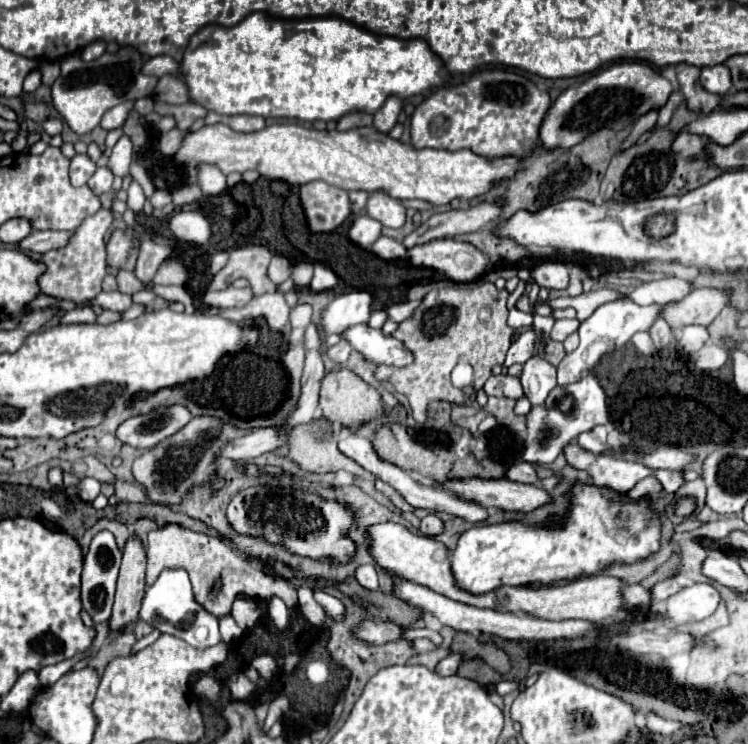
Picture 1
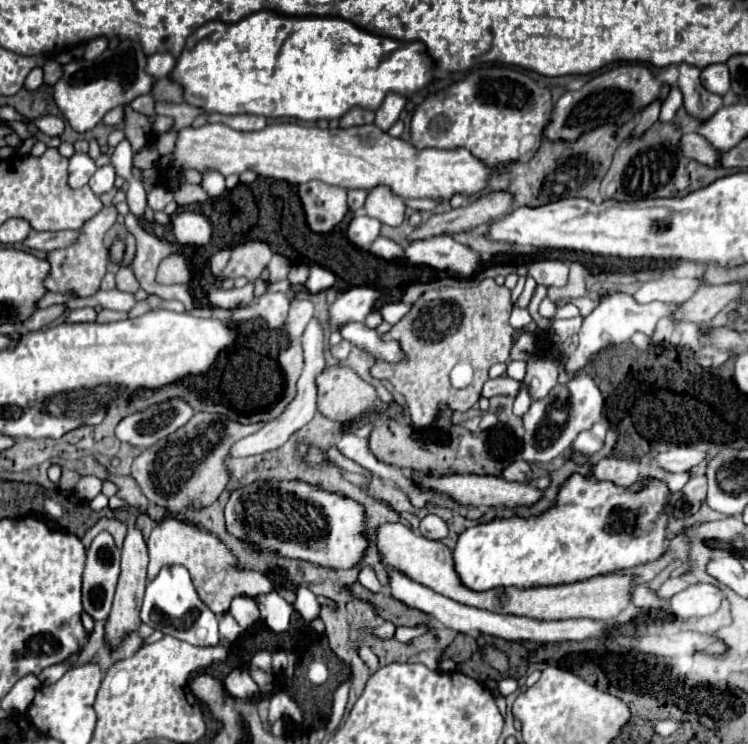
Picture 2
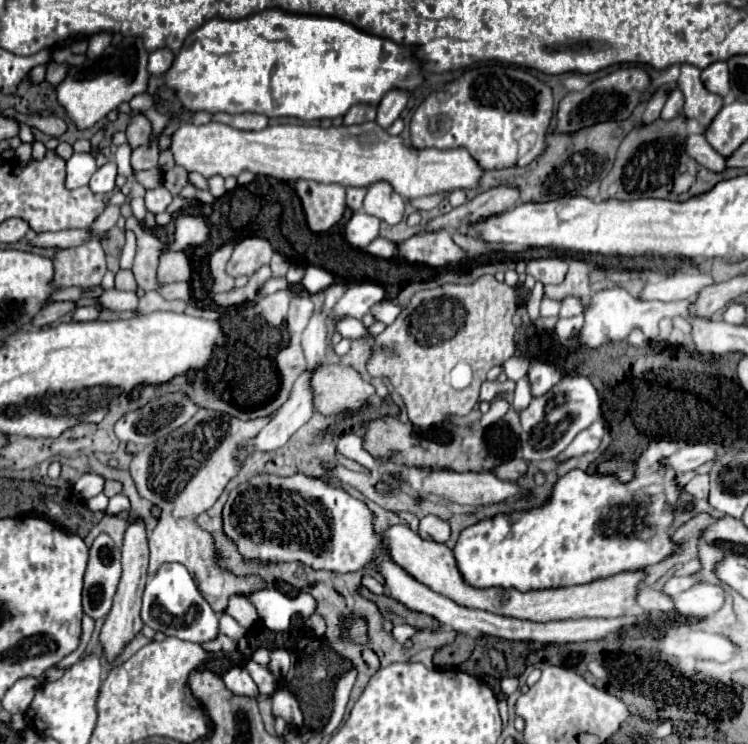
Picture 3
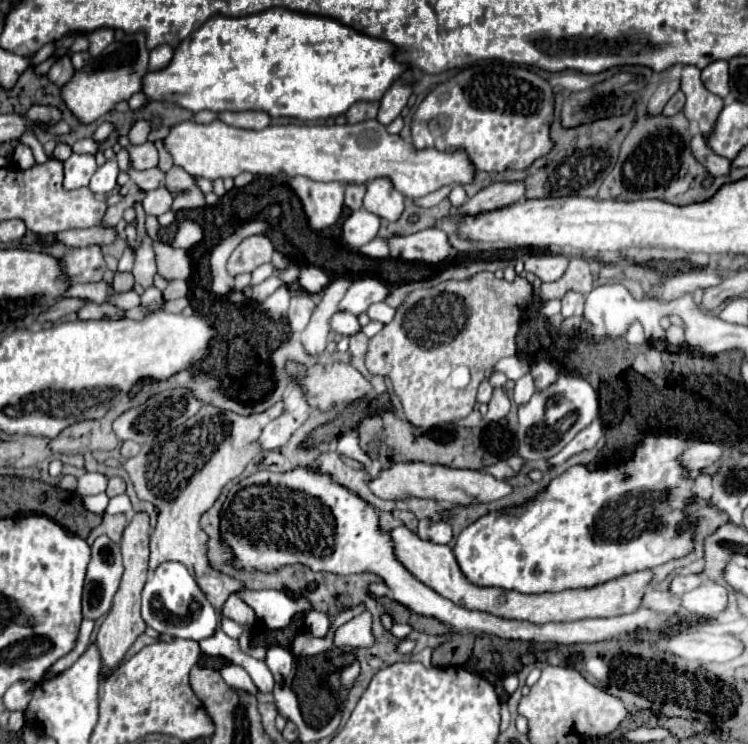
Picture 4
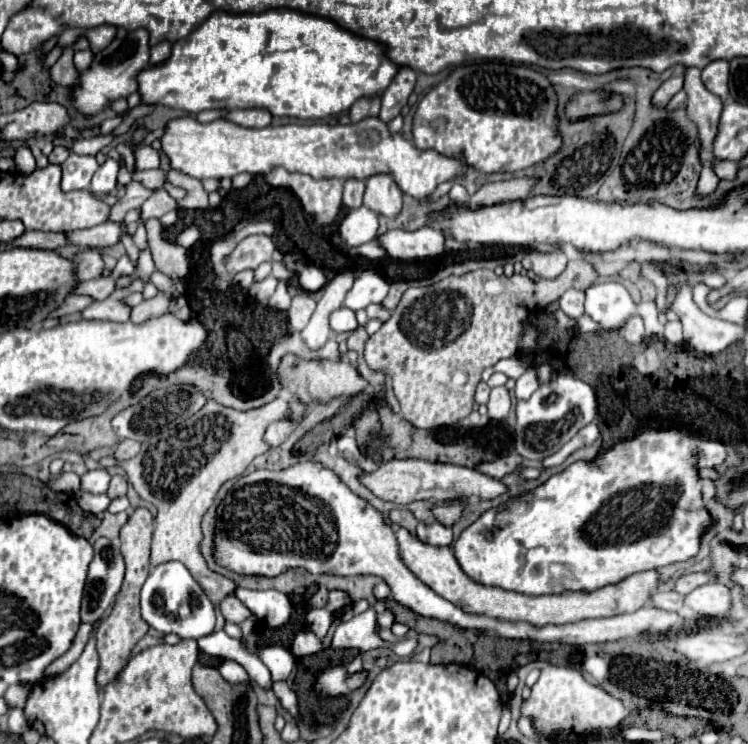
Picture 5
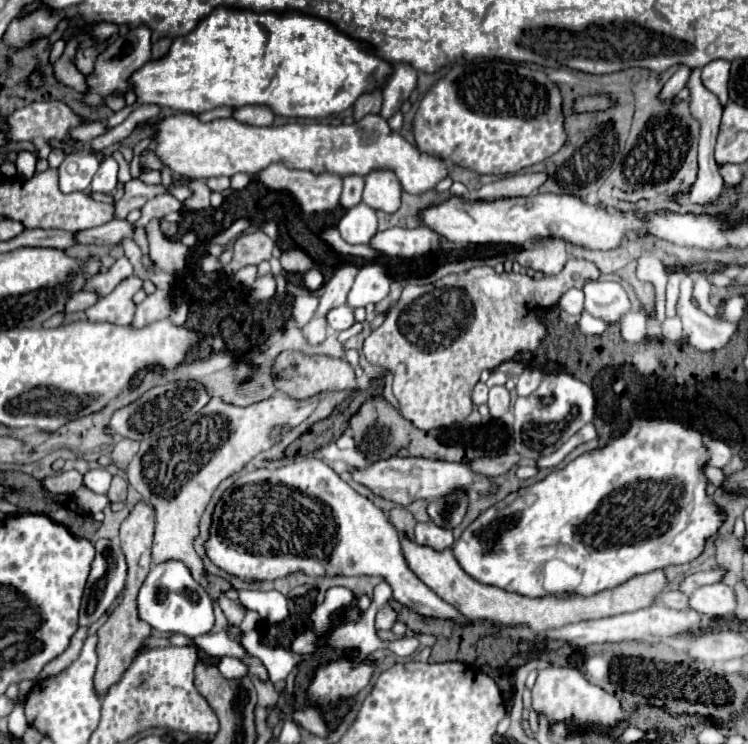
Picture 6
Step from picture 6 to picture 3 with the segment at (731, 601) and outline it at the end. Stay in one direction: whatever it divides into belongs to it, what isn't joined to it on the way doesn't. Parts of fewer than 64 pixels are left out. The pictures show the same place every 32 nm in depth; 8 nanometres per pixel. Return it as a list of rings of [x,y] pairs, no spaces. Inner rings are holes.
[[[708,582],[696,584],[674,598],[674,608],[684,618],[712,616],[722,608],[722,604],[724,604],[724,590],[718,584],[708,584]]]

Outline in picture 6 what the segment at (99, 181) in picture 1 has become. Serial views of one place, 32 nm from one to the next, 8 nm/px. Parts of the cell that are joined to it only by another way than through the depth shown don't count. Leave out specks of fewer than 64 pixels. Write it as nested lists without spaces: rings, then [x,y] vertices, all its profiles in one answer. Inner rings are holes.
[[[106,156],[104,162],[100,164],[96,176],[92,178],[90,190],[92,192],[102,192],[102,194],[110,194],[116,188],[116,174],[118,174],[118,162],[112,156]]]

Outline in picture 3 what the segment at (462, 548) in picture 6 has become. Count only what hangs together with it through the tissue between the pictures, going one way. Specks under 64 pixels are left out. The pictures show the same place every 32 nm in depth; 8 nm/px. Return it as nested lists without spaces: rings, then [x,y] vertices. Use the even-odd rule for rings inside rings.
[[[660,440],[650,442],[636,462],[636,478],[628,484],[620,484],[612,476],[586,474],[582,470],[570,470],[562,476],[552,492],[552,498],[542,506],[530,512],[514,512],[510,516],[494,516],[480,520],[478,524],[466,528],[454,548],[456,568],[462,574],[464,582],[472,588],[516,588],[526,590],[544,590],[544,588],[562,588],[588,584],[598,578],[608,578],[620,572],[638,570],[648,564],[656,564],[678,550],[670,540],[670,526],[676,518],[678,498],[684,490],[674,486],[676,472],[672,468],[660,466],[664,456],[670,456],[678,448],[678,442]]]

